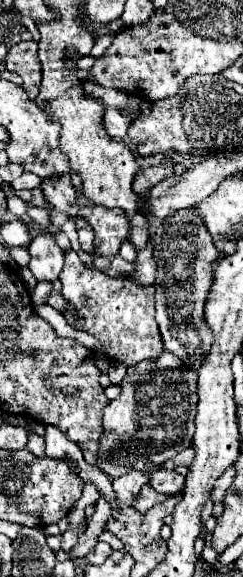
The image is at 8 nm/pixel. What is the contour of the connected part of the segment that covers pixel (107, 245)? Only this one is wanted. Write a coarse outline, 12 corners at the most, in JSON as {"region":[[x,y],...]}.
{"region":[[82,207],[94,255],[118,255],[130,223],[122,211]]}

